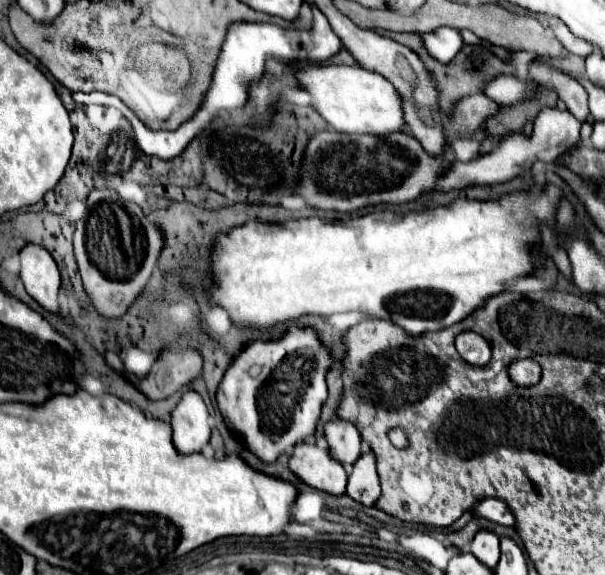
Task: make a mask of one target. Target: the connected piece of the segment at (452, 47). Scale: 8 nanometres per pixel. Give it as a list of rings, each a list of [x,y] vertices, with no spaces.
[[[439,27],[437,31],[421,35],[421,43],[425,51],[441,63],[449,63],[457,55],[459,47],[463,47],[463,39],[459,31],[449,27]]]

